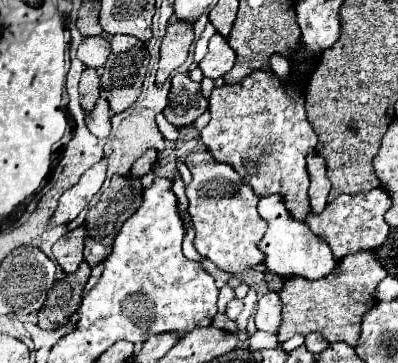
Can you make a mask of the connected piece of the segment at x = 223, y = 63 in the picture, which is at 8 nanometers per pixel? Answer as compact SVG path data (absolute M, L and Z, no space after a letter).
M214 34L210 38L210 44L208 44L208 54L204 56L204 60L200 62L200 70L204 72L206 78L212 78L212 80L218 80L222 78L226 72L232 70L236 62L236 54L234 50L228 46L226 38L222 38L220 34Z

